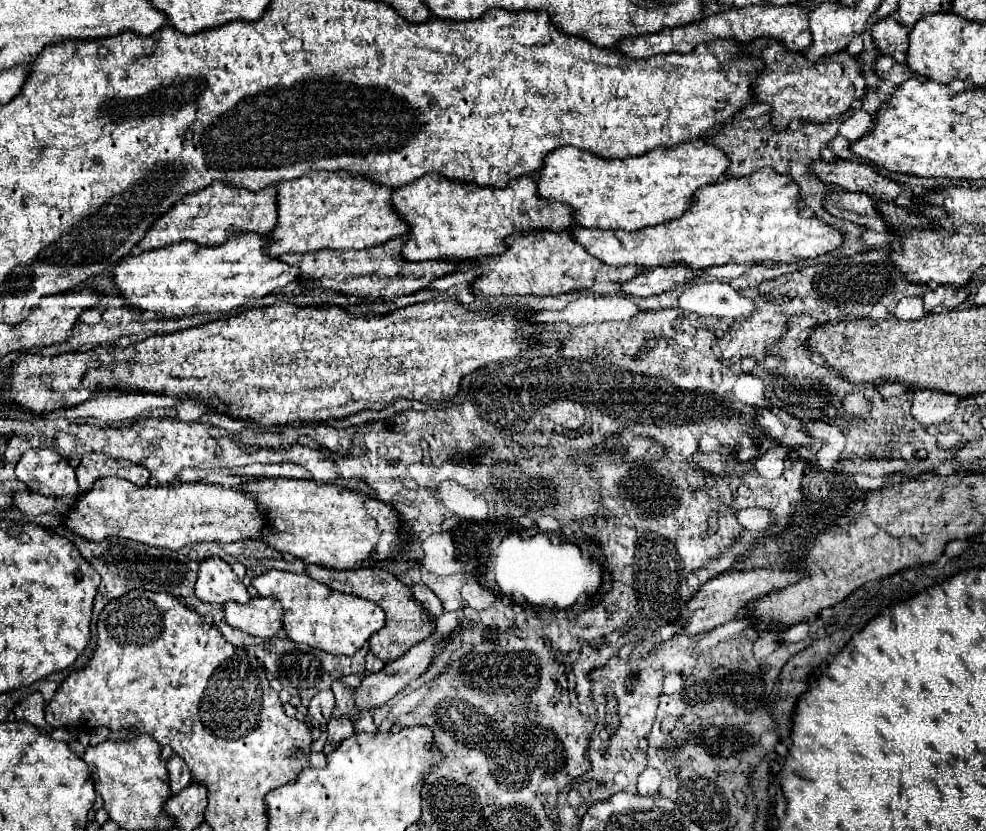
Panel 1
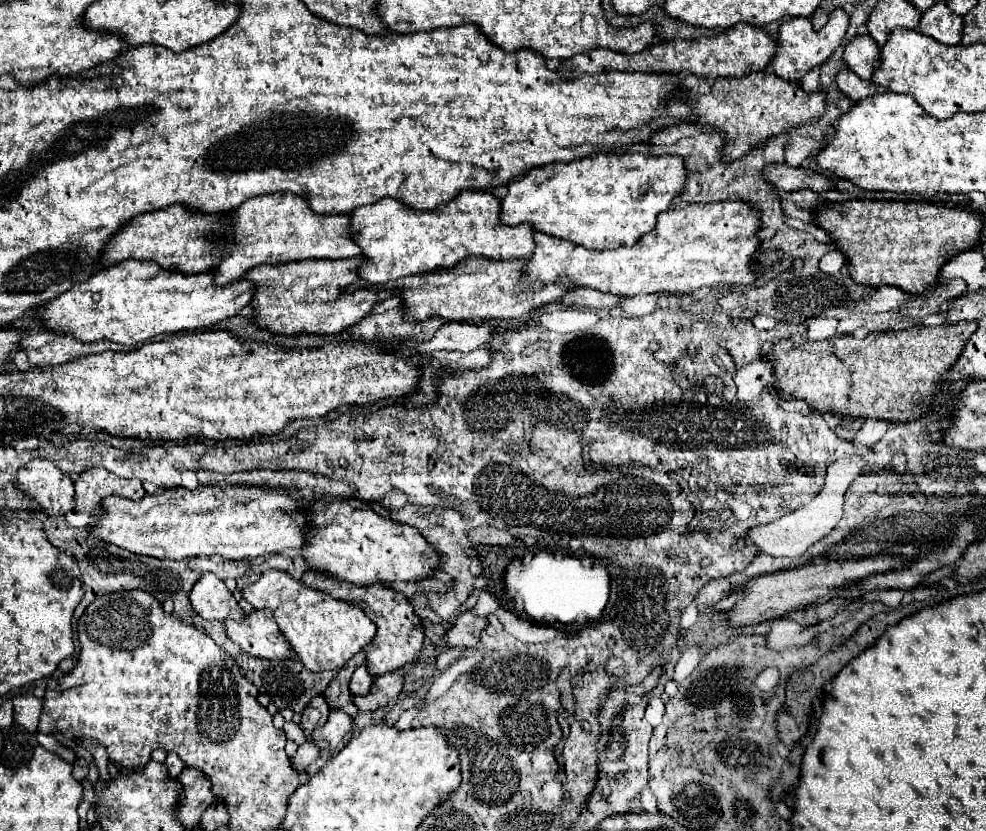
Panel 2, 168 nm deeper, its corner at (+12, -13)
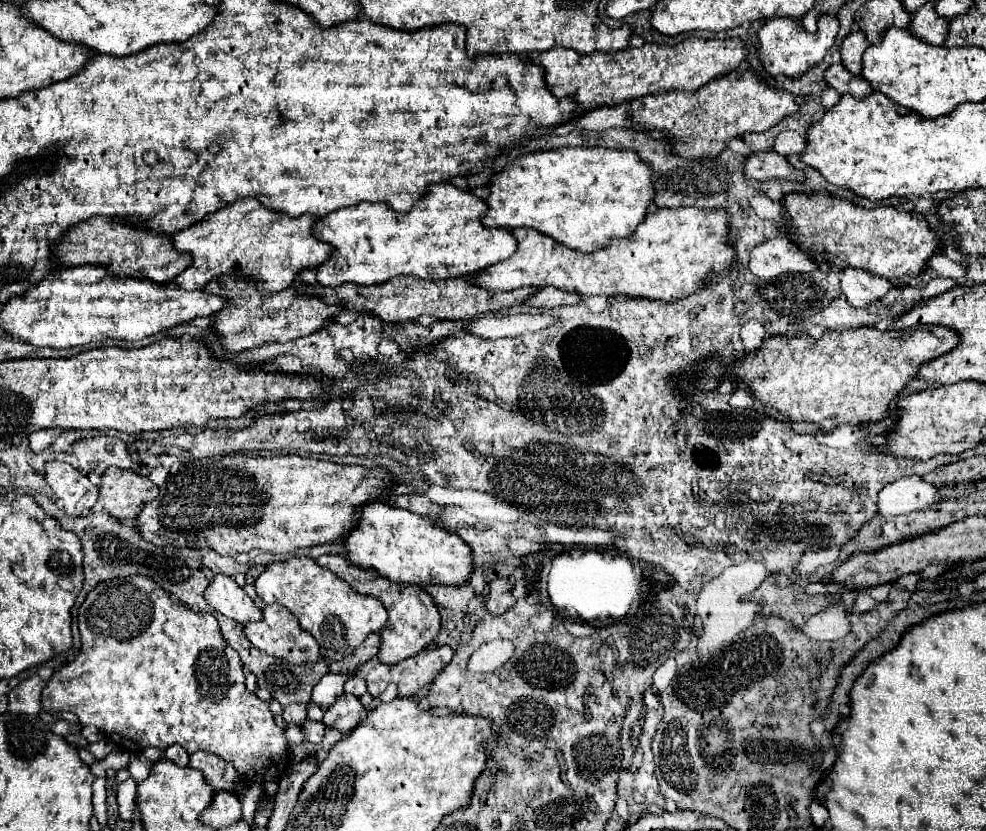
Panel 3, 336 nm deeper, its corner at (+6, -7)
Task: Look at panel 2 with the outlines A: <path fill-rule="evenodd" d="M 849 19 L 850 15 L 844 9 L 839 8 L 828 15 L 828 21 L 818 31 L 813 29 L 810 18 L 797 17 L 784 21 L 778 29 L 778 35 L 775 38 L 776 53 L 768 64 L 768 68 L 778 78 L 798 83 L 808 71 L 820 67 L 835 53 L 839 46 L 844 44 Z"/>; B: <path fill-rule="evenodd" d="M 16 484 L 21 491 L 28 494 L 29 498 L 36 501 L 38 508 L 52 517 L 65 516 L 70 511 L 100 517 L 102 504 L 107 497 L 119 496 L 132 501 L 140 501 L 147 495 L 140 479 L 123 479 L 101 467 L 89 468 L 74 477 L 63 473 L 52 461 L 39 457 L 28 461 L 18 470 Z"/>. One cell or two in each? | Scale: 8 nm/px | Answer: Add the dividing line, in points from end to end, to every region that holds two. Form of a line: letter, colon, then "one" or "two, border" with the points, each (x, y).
A: one
B: two, border (75, 477), (74, 494), (75, 510)

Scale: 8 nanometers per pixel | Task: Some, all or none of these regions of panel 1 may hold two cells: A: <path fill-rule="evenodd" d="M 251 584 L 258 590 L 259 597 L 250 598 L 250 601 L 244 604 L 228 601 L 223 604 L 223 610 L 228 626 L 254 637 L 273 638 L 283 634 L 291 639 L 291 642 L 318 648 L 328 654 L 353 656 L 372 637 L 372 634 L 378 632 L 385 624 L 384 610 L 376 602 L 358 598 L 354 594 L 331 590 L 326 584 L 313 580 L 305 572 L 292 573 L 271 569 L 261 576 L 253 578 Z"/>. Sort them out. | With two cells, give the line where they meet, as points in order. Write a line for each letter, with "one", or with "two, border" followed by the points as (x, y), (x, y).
A: two, border (259, 597), (273, 596), (279, 602), (282, 608), (282, 633)

